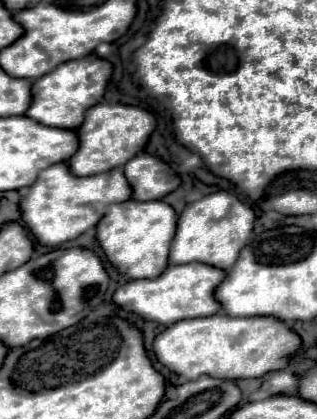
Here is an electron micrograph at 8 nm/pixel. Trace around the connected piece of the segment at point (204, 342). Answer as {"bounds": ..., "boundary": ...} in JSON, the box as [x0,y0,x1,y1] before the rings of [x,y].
{"bounds":[152,314,300,380],"boundary":[[[214,314],[168,326],[154,338],[152,348],[162,366],[186,380],[200,378],[202,374],[238,380],[260,378],[266,372],[284,368],[288,356],[300,348],[300,338],[276,318],[230,318],[226,314]]]}

